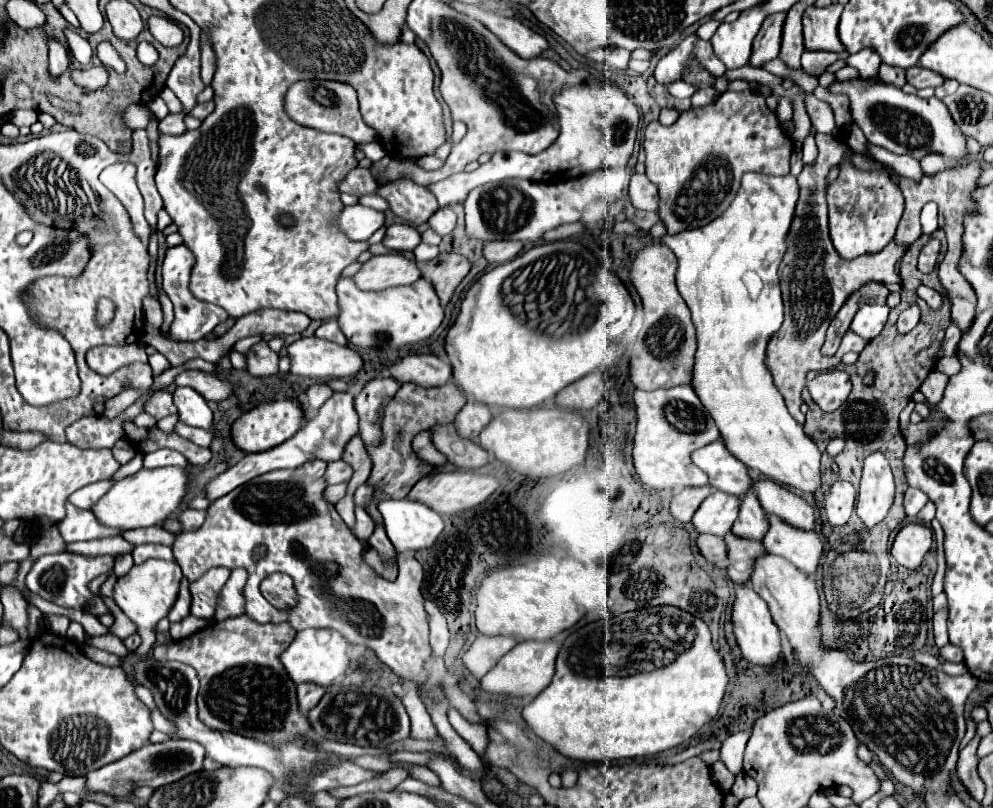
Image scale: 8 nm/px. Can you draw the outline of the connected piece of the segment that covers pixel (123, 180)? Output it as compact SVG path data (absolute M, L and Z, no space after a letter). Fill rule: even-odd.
M116 163L104 169L102 173L102 183L120 199L120 203L126 207L132 227L134 227L134 235L148 245L150 235L152 235L152 227L148 225L148 221L144 219L144 203L142 203L142 195L140 189L136 185L136 167L132 163Z

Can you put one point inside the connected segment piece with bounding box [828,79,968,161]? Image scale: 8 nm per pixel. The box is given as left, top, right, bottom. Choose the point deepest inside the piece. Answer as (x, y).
(901, 123)

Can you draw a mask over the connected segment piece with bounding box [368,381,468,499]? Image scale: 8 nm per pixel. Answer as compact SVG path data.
M454 381L440 385L440 387L428 387L428 389L420 387L420 385L412 385L412 383L402 383L396 397L386 405L384 423L382 423L384 443L380 447L368 447L368 453L374 463L372 477L368 479L368 483L372 487L384 487L388 497L392 497L392 499L404 499L410 493L410 489L414 487L414 483L432 471L432 465L420 461L414 455L414 451L410 447L414 435L418 435L420 431L424 431L436 423L454 421L458 409L464 407L466 401L468 399L464 397L462 391L456 389Z

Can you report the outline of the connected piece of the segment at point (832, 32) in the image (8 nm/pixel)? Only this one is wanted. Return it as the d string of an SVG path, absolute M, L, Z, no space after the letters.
M832 3L828 7L810 5L804 15L804 46L808 51L844 51L838 39L838 21L842 15L842 5Z

